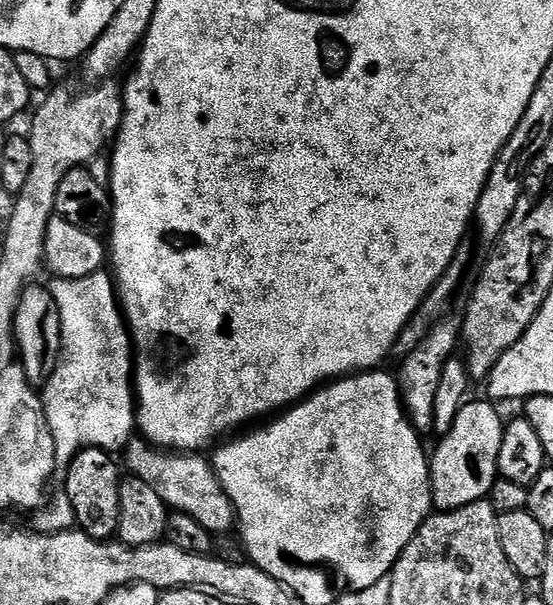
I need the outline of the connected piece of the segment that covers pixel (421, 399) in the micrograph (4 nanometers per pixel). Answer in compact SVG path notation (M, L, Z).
M445 315L441 321L414 347L409 353L403 354L400 373L395 374L396 385L400 389L400 403L404 414L421 435L431 434L434 423L434 402L438 386L442 379L442 371L446 371L446 363L457 352L462 341L462 321L459 316Z

